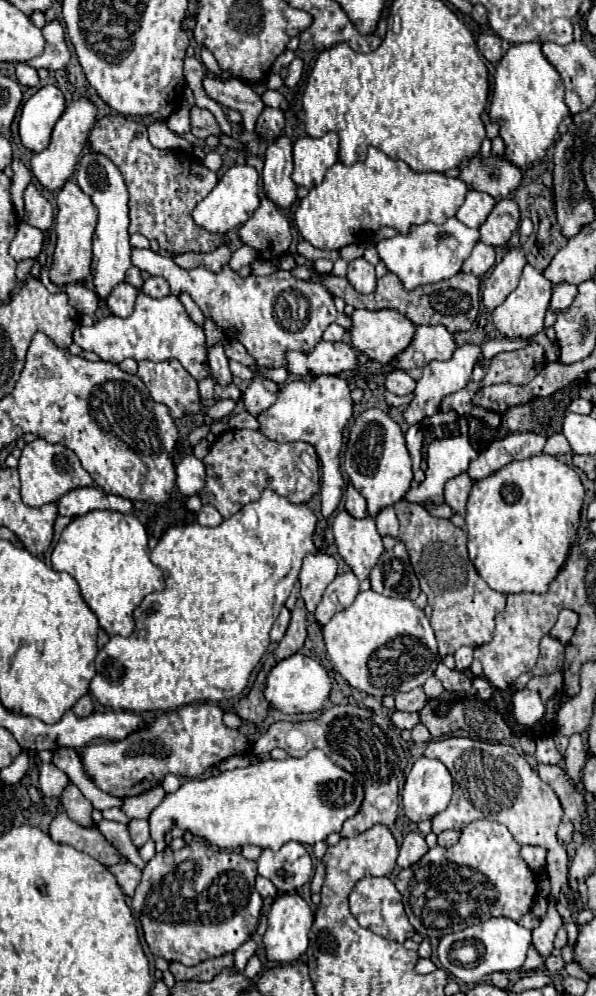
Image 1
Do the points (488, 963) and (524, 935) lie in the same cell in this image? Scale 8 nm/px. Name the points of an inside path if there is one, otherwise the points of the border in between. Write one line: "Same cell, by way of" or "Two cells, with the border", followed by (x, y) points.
Same cell, by way of (498, 964)

